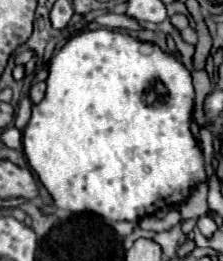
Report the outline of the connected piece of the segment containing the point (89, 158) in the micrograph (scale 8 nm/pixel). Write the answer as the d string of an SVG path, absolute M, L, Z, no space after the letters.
M107 29L99 31L87 31L77 37L71 37L57 55L51 57L49 61L49 75L47 75L47 91L41 103L33 103L31 107L31 119L27 127L23 129L23 153L27 157L29 167L37 173L39 181L43 187L49 191L53 203L59 209L73 211L73 213L95 213L103 218L107 224L118 221L139 221L143 217L155 215L161 207L171 207L177 203L183 203L191 189L199 183L205 181L205 167L203 167L203 153L197 147L197 141L193 139L189 131L189 119L191 119L191 109L193 109L193 83L191 83L191 73L179 63L173 55L163 53L151 43L141 43L129 35L113 33Z

